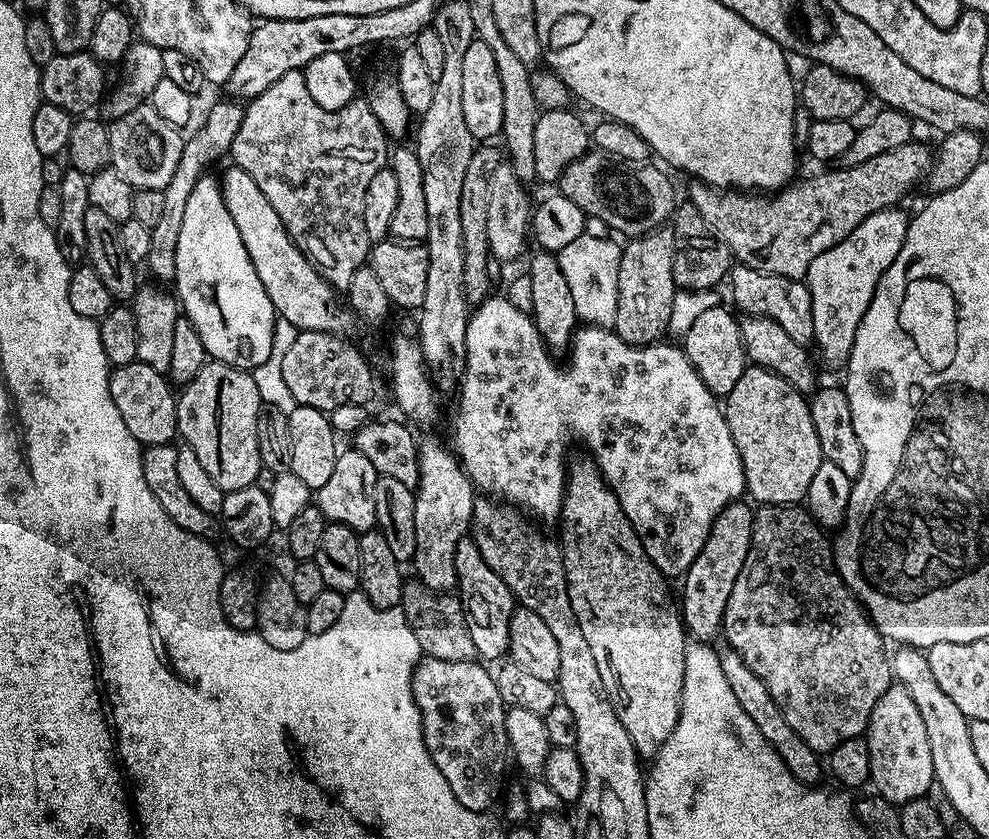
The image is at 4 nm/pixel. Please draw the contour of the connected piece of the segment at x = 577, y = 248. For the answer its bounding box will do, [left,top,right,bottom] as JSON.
[558,234,621,328]

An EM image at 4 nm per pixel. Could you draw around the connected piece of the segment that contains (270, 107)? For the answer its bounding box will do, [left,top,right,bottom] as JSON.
[230,71,390,290]

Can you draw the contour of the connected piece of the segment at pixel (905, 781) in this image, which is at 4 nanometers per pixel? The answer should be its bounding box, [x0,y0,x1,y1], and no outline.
[866,683,934,806]

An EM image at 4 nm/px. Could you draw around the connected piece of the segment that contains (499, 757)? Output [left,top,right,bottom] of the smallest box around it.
[412,656,510,812]

